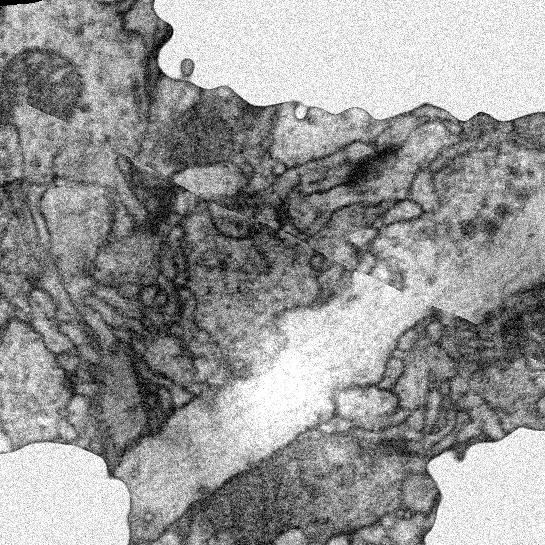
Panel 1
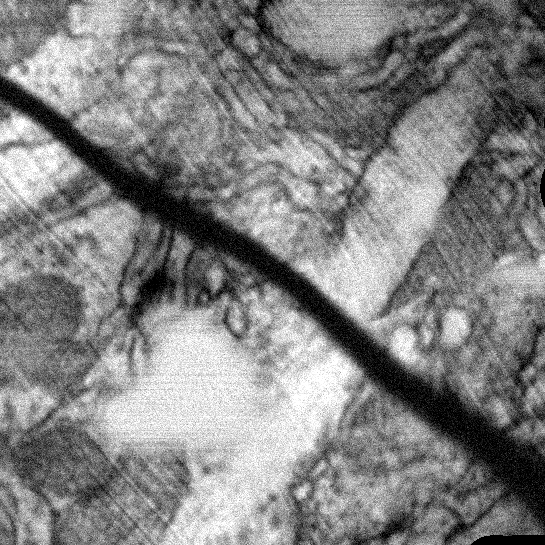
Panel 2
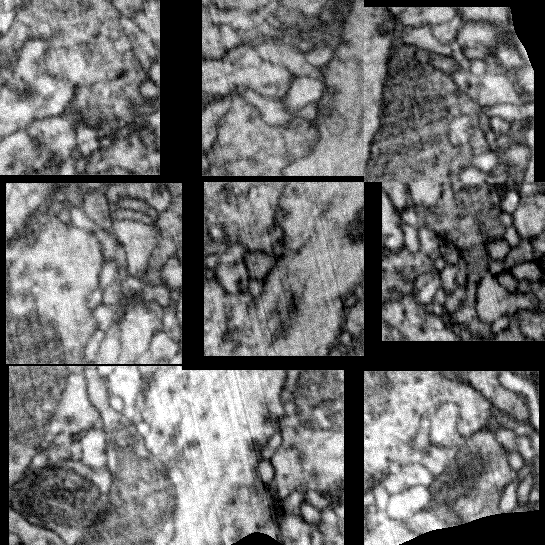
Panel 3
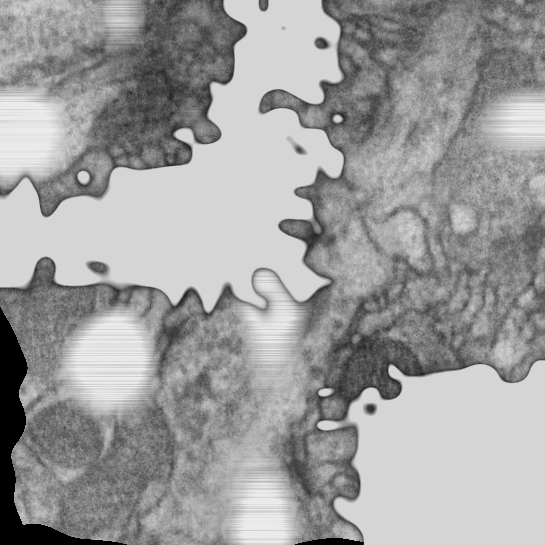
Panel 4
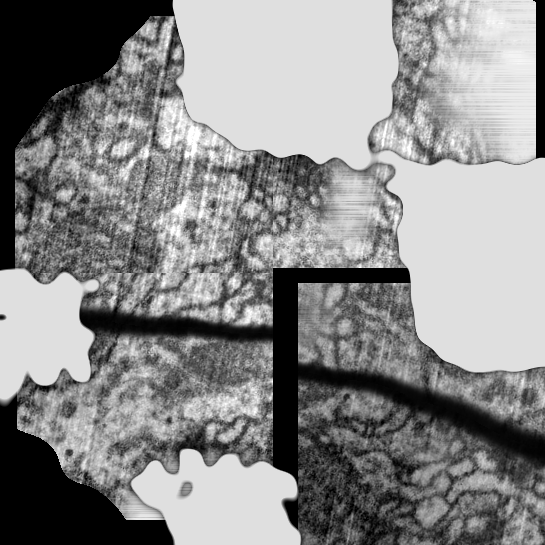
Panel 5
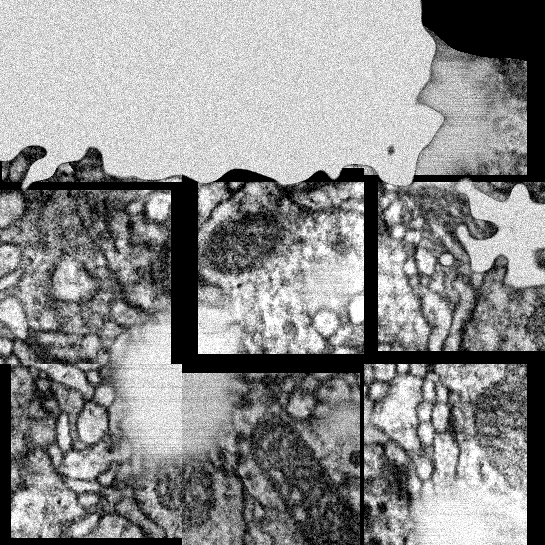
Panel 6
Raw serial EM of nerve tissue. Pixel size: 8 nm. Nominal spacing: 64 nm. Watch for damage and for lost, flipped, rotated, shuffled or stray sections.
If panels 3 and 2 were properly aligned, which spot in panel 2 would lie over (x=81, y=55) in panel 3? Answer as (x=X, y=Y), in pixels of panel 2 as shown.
(x=170, y=103)

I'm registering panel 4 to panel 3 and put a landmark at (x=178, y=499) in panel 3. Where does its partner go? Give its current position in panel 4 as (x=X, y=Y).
(x=179, y=458)

